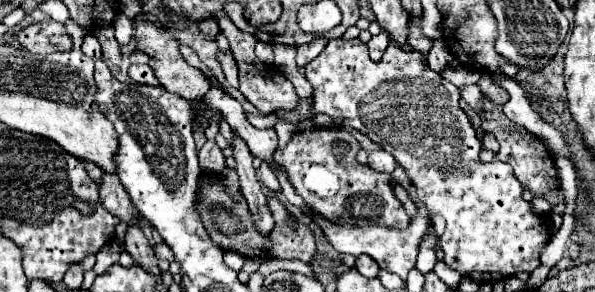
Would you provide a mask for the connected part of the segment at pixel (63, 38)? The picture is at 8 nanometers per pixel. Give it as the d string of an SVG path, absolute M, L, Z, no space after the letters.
M55 20L33 22L17 34L17 40L23 48L33 54L51 54L51 52L65 52L71 50L71 38L63 24Z

